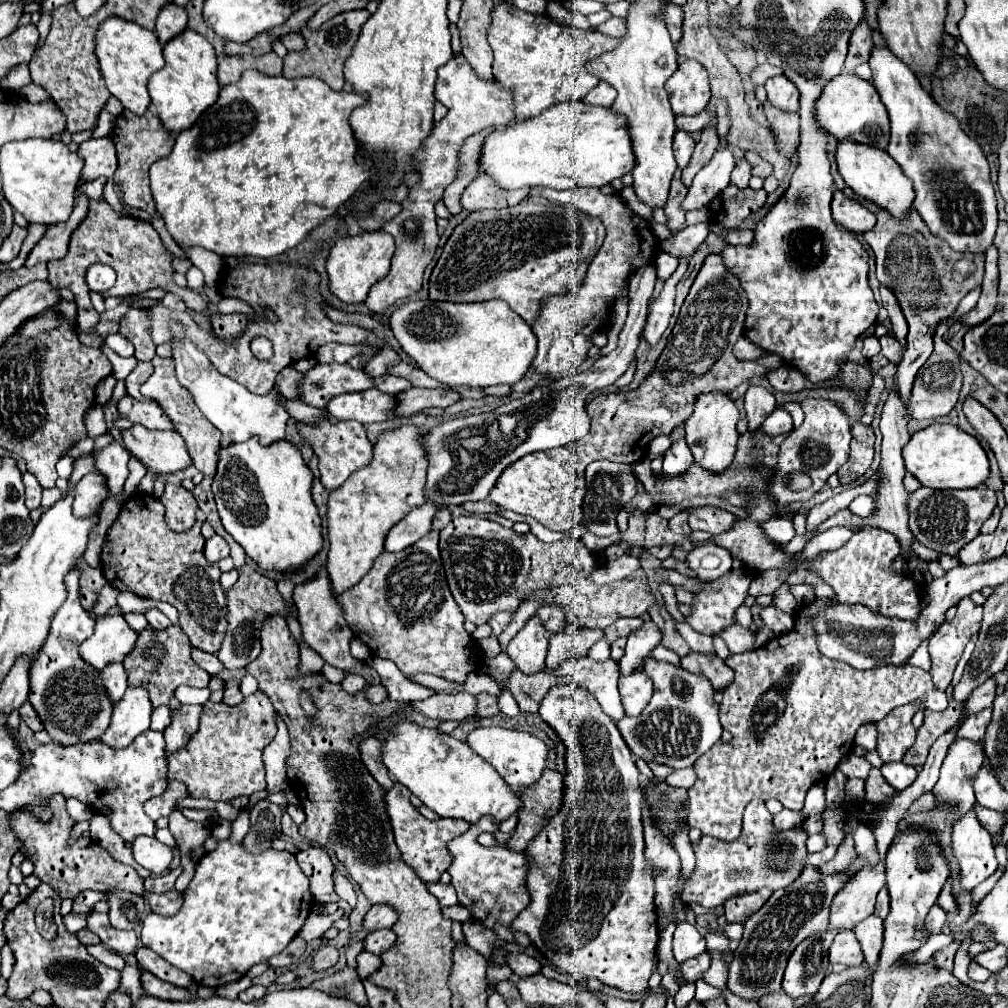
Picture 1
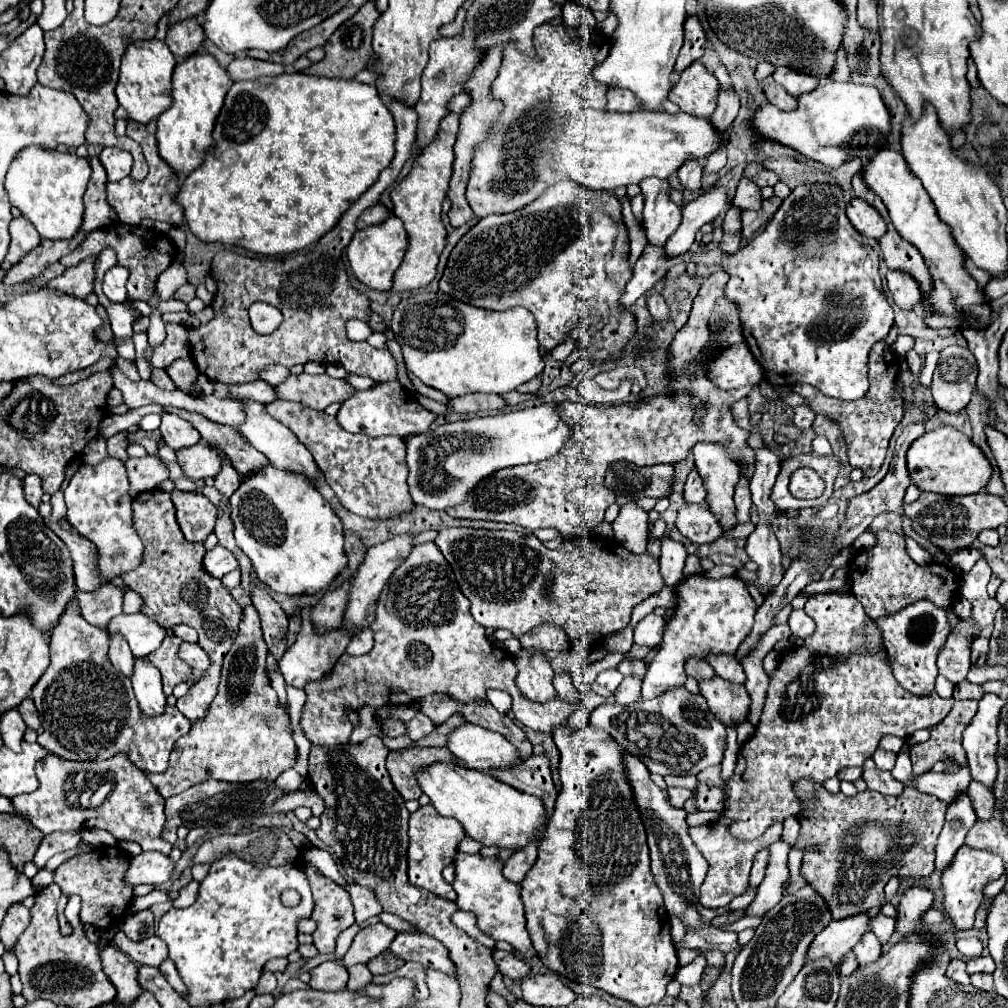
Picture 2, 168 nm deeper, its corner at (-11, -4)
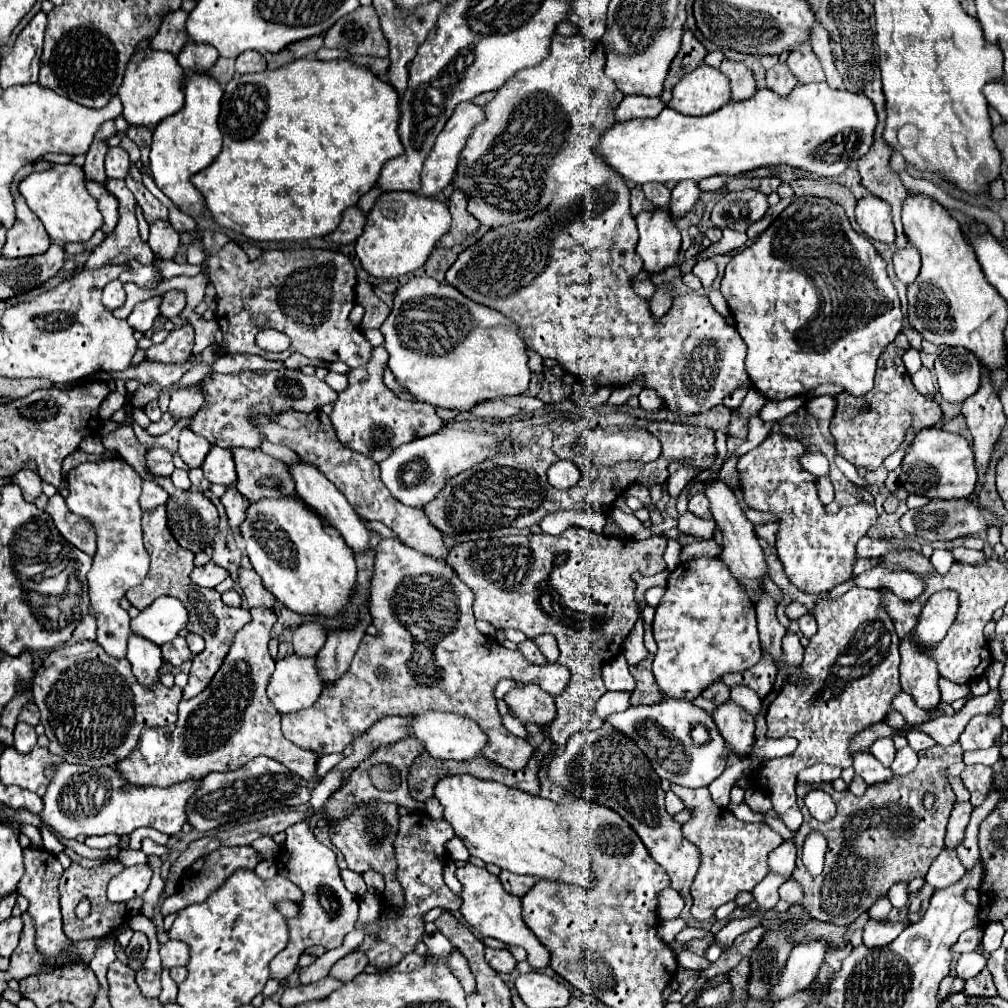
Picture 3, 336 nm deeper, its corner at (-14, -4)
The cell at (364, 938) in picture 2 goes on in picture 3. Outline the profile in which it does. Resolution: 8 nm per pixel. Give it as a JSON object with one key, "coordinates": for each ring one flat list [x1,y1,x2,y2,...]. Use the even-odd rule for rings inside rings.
{"coordinates":[[355,950,355,952,351,952,351,954,343,956,341,960,337,960,329,974,331,974,333,978,337,978,337,980,349,982,349,980,353,980,357,974,361,974,361,972,363,972,363,968,367,966,367,962,369,962,369,960,367,960,365,952]]}

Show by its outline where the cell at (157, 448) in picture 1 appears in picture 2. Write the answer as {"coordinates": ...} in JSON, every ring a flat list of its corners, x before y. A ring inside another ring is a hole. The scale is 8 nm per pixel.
{"coordinates":[[198,442,196,446,184,448,184,452,178,452,178,462,190,480,216,478,216,474,222,468,220,454,204,442]]}

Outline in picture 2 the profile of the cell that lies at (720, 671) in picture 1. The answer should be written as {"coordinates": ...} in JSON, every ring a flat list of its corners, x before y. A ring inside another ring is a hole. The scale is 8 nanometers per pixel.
{"coordinates":[[716,676,716,680,704,680,700,694,706,698,710,712,724,726,738,726,750,712,750,696,744,686,730,684]]}

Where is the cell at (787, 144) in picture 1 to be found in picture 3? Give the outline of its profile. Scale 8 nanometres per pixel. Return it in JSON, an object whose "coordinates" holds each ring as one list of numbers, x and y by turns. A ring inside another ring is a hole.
{"coordinates":[[775,64,773,68,769,68,765,80,767,80,767,88,779,96,787,96,797,86,797,80,789,72,787,64]]}

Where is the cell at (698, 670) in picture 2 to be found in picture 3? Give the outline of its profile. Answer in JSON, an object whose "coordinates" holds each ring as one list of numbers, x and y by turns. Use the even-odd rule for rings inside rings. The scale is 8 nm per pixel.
{"coordinates":[[715,680,715,684,707,686,701,692,701,696,707,698,707,700,711,700,711,702,715,702,715,704,723,704,729,698,729,688,723,684,723,680]]}

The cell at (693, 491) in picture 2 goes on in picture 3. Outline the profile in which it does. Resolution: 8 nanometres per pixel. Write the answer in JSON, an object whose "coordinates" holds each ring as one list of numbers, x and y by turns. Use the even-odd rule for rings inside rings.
{"coordinates":[[697,492,691,496,689,500,689,510,695,514,695,516,701,516,701,518,709,518,711,512,709,512,709,504,707,504,707,498,703,496,703,492]]}

